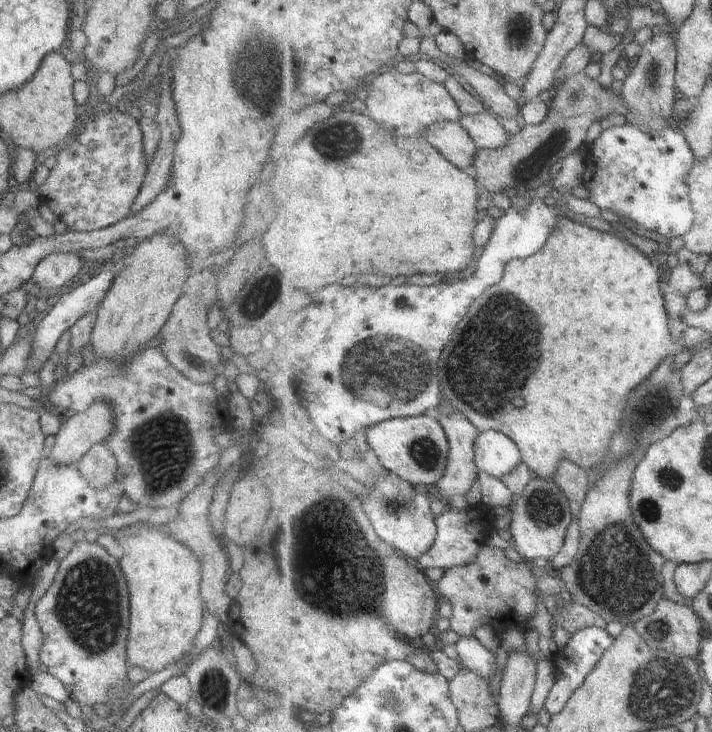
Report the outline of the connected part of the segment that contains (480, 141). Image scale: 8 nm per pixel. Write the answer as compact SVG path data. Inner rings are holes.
M487 110L482 114L474 116L463 115L461 123L464 124L464 128L468 130L470 136L474 138L478 148L500 150L500 148L504 148L504 146L508 146L508 144L510 144L511 134L508 132L508 128L506 128L503 122L500 122L496 116L491 116Z

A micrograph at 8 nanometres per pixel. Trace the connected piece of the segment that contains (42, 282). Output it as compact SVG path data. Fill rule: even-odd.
M53 254L43 258L34 268L34 274L29 279L26 289L60 288L76 278L82 263L79 255Z

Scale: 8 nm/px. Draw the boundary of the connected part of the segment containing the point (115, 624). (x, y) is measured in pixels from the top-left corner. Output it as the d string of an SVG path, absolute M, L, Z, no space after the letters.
M79 539L70 548L70 552L63 559L60 559L60 565L51 586L38 600L35 607L35 617L43 636L39 653L40 662L48 668L48 674L52 674L54 678L58 678L62 682L65 690L74 701L91 707L96 706L96 704L106 704L106 702L110 702L112 688L126 688L126 682L129 682L126 668L128 626L130 626L130 620L128 620L128 586L126 586L126 578L124 578L120 564L101 545Z

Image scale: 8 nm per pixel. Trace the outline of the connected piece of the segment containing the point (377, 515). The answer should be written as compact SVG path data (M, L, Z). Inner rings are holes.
M397 476L382 478L370 495L362 497L364 510L368 512L378 534L405 555L419 561L436 544L439 536L438 518L434 516L433 498L423 486L414 486Z

